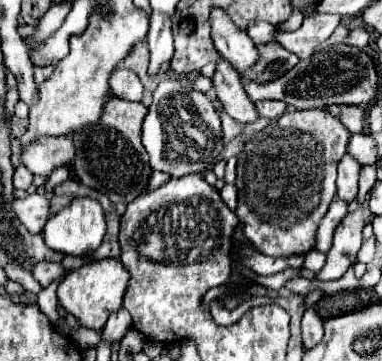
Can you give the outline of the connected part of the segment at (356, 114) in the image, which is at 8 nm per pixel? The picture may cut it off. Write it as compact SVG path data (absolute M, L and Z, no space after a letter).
M332 104L332 106L326 106L328 112L332 112L332 116L336 116L338 120L342 120L342 124L352 132L362 132L362 124L364 124L364 110L360 106L348 106L348 104Z

